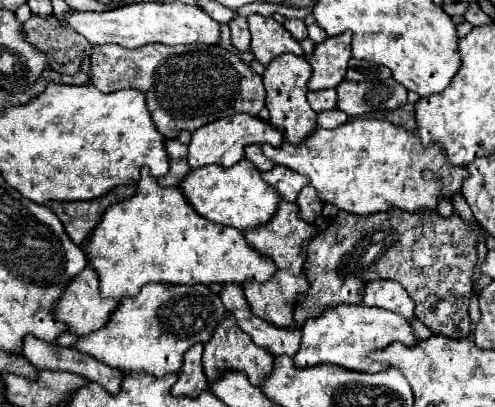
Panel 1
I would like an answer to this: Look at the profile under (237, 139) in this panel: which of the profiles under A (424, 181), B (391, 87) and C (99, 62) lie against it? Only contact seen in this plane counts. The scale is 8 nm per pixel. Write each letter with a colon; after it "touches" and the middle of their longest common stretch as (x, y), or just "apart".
A: touches (278, 146)
B: apart
C: touches (225, 116)

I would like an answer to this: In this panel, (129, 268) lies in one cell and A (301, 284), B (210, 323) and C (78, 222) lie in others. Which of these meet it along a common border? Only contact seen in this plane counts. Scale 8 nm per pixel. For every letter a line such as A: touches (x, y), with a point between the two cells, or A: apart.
A: touches (263, 256)
B: touches (163, 283)
C: touches (105, 210)

